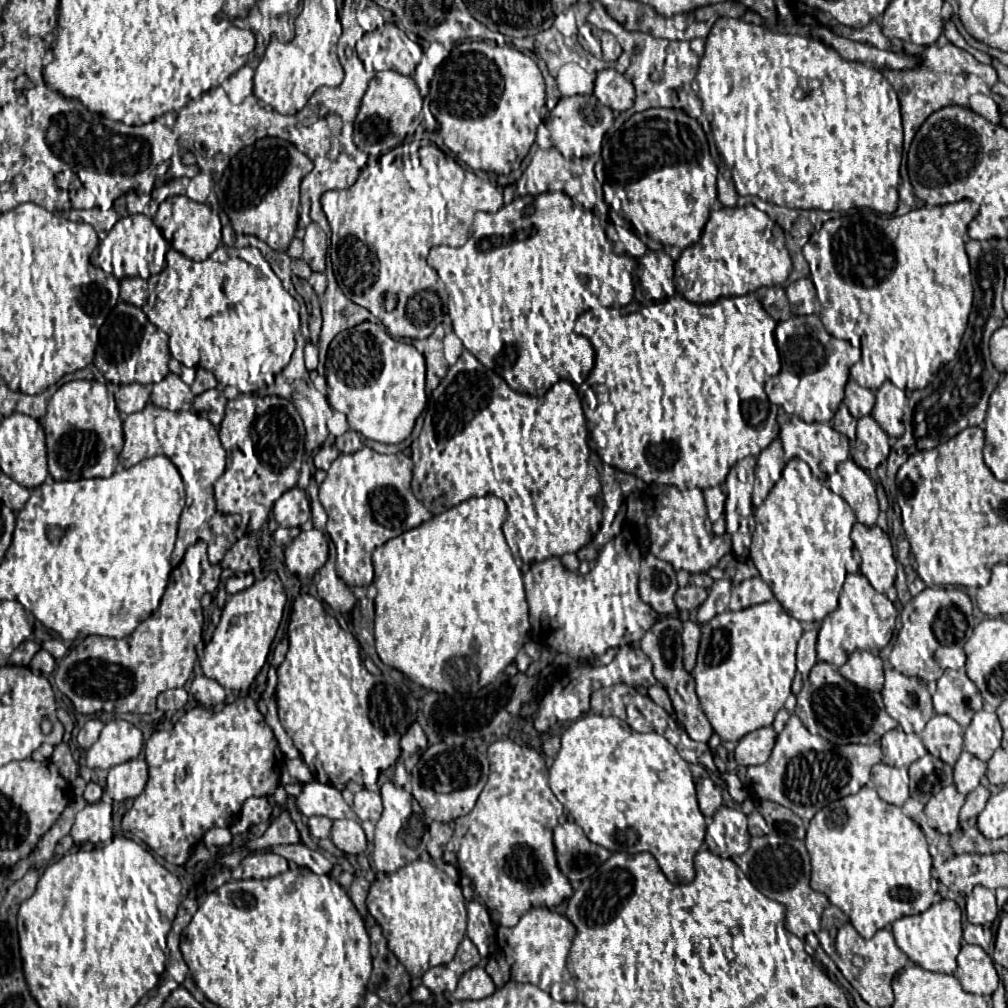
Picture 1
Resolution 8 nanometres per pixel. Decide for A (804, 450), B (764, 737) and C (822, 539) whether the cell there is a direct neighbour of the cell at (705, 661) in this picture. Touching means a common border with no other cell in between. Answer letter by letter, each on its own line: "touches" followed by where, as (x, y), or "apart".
A: apart
B: touches (753, 730)
C: touches (787, 611)

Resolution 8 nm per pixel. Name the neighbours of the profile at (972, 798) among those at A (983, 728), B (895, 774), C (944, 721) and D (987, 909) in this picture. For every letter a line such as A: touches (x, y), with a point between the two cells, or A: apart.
A: apart
B: apart
C: apart
D: apart

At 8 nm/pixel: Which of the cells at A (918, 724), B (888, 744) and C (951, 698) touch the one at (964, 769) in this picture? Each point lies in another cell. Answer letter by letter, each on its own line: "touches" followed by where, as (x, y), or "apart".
A: apart
B: apart
C: apart

